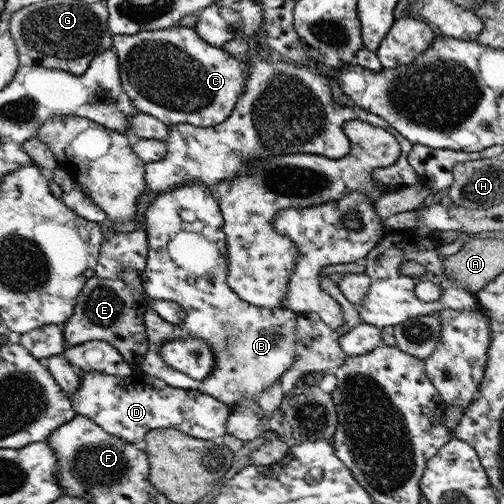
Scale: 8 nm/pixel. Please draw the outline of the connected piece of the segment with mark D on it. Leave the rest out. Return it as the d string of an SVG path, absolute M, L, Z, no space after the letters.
M78 370L80 387L69 396L76 414L88 416L112 436L130 444L143 445L147 432L175 428L181 433L202 439L220 440L227 433L231 408L224 401L198 390L168 386L163 380L144 373L114 377L100 371Z

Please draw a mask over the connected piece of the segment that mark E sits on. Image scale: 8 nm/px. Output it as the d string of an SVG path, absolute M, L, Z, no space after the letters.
M92 276L88 279L75 306L75 314L62 325L64 341L68 346L90 343L94 340L108 341L122 354L124 360L137 367L150 351L150 337L146 325L147 305L138 290L121 281L119 278L105 279L104 277Z

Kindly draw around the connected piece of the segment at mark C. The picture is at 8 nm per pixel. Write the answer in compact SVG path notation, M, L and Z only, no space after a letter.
M179 26L134 35L114 36L114 51L126 94L135 104L136 112L150 114L168 126L188 123L197 127L215 127L229 119L246 87L245 59L233 57L218 45L208 44L193 27Z

